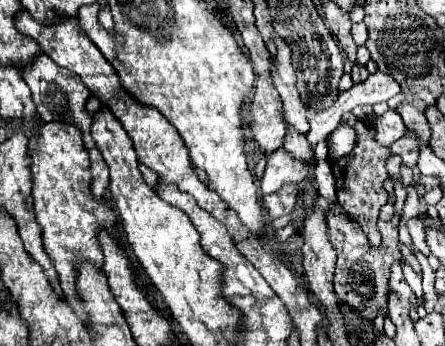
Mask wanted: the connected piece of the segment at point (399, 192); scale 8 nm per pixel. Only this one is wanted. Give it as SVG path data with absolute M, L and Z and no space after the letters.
M401 183L394 186L394 195L396 197L396 202L394 203L394 210L399 214L400 217L403 216L403 206L407 198L407 192Z

